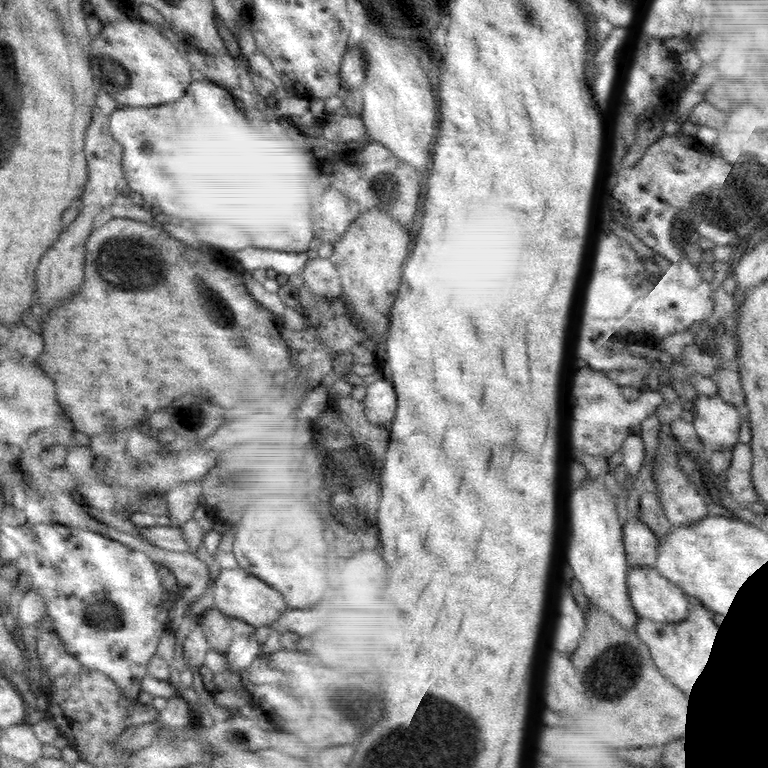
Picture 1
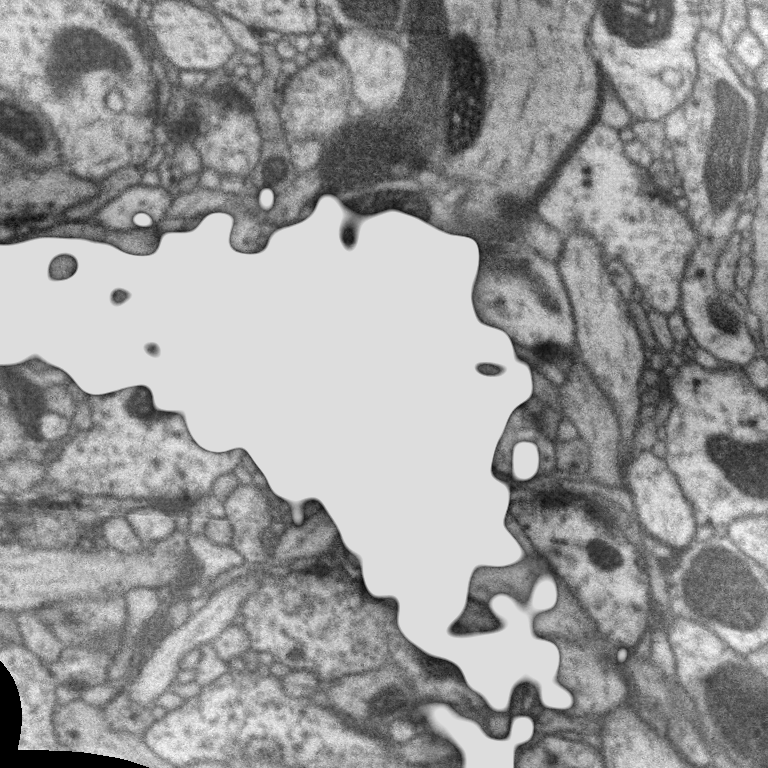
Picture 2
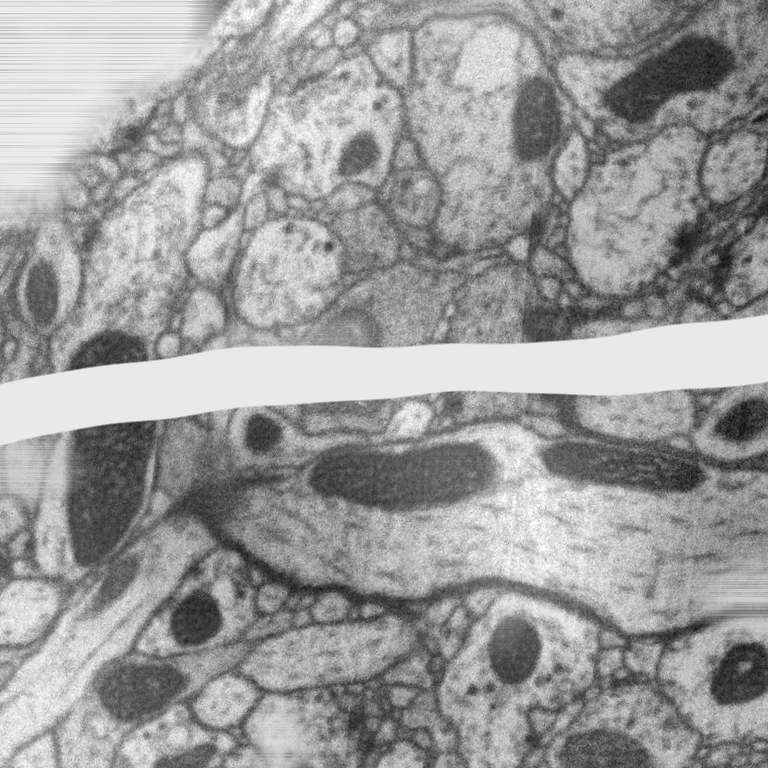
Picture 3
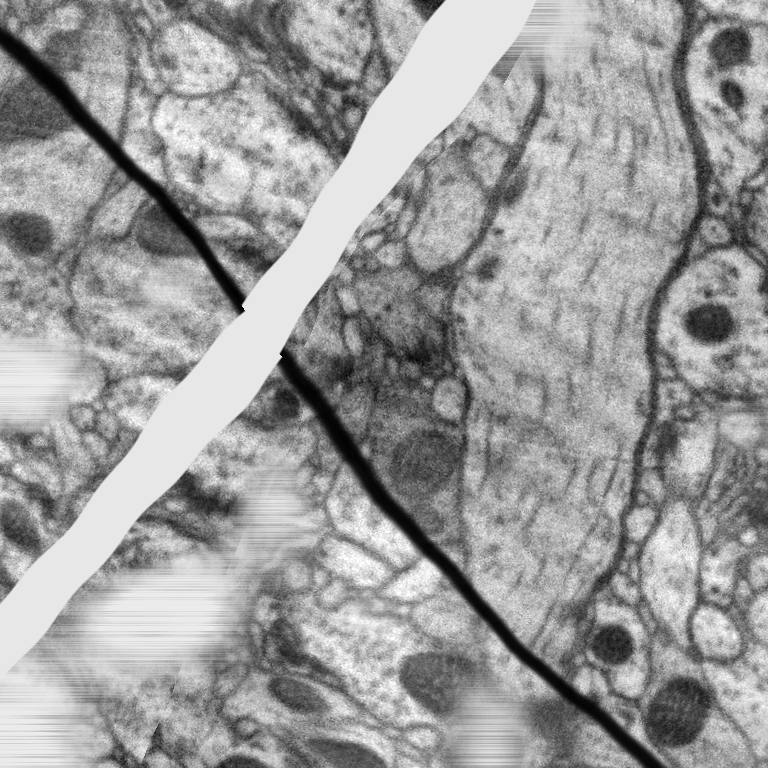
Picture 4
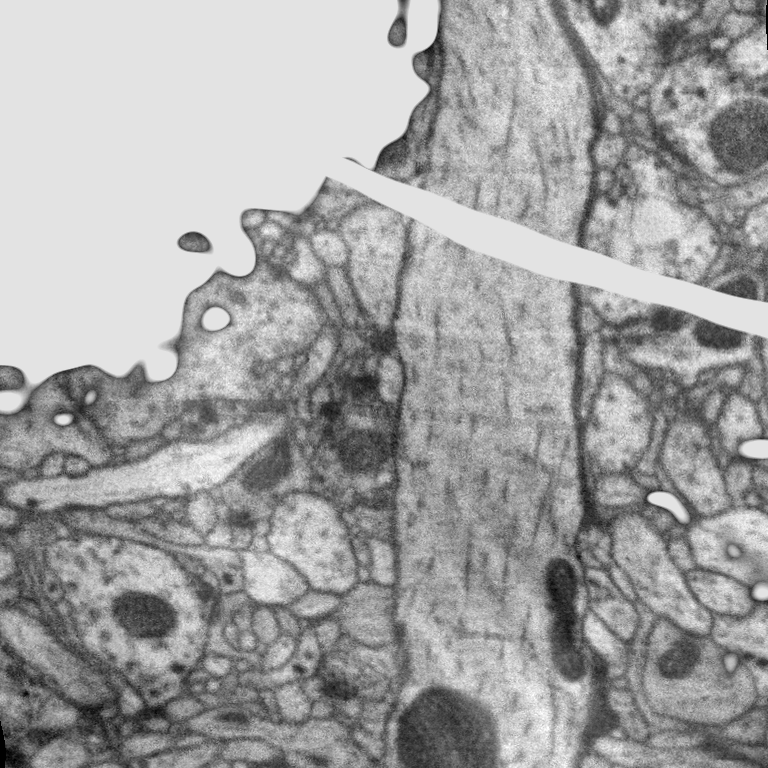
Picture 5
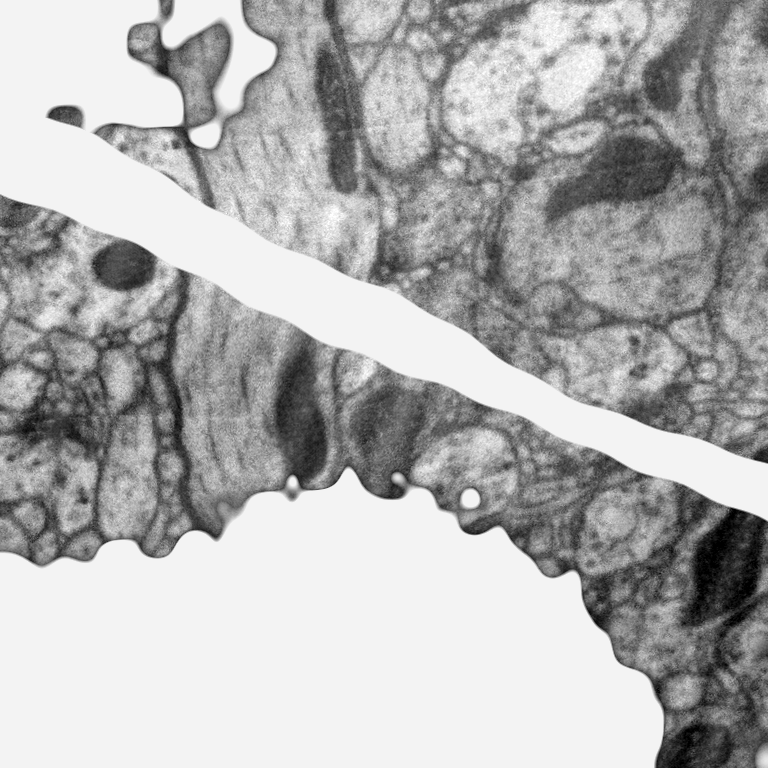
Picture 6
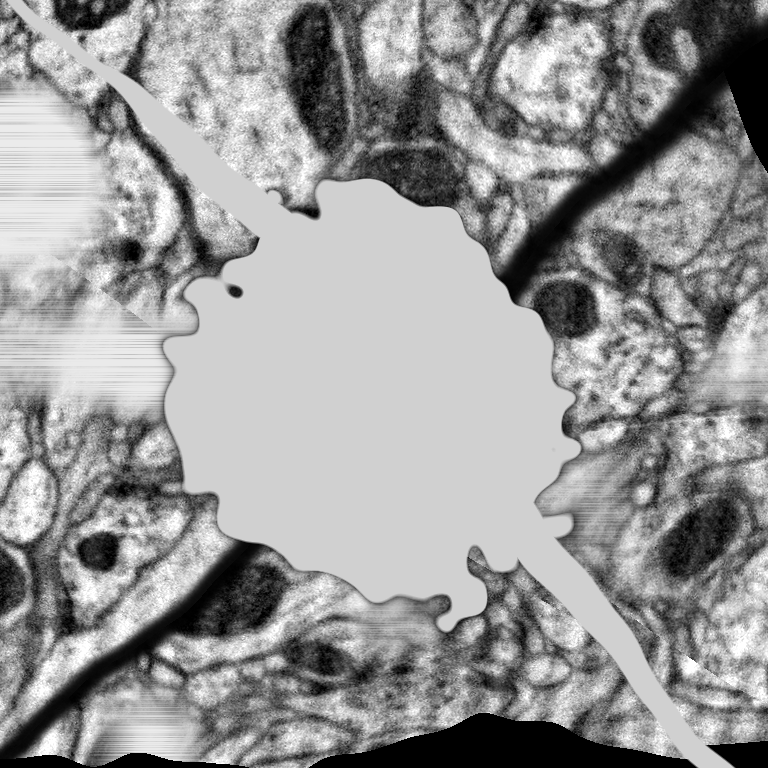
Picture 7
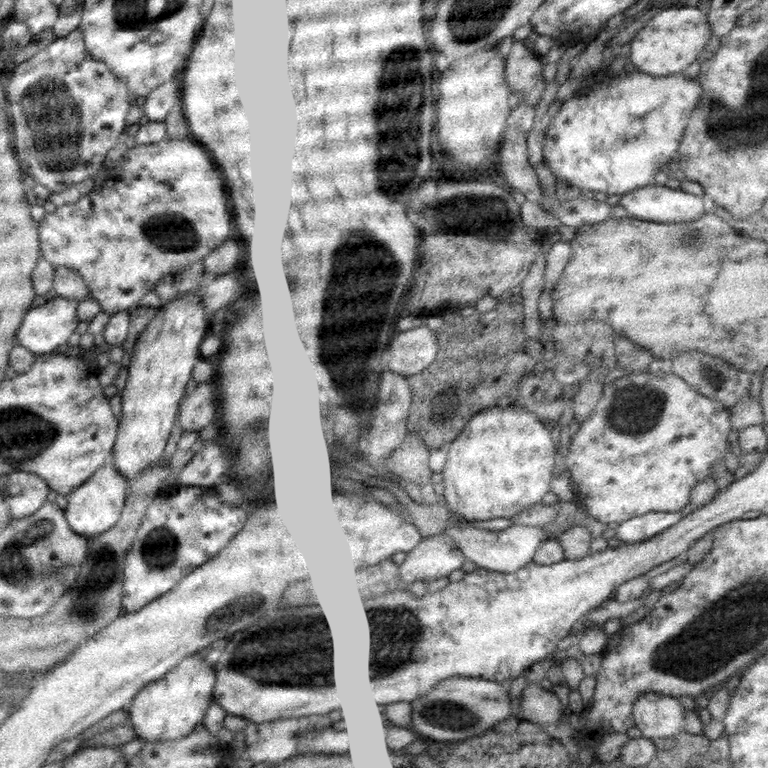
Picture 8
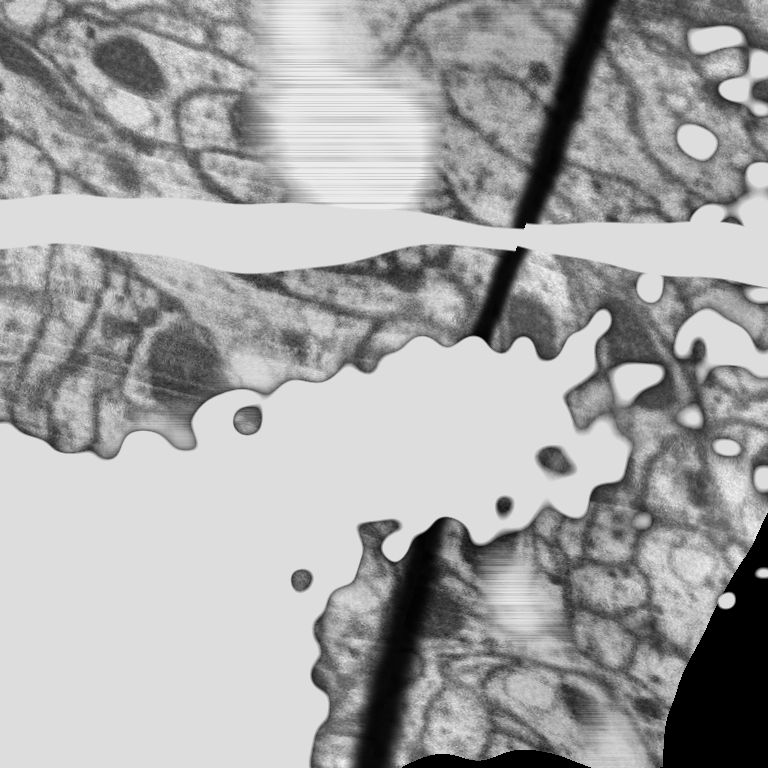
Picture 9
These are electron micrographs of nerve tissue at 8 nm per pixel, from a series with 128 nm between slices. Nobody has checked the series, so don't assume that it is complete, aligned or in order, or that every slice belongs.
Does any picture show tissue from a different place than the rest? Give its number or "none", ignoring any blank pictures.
9

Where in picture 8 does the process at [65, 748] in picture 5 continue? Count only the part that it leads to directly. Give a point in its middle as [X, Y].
[653, 715]

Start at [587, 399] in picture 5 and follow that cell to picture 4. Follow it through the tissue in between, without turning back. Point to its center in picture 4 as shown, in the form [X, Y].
[669, 394]

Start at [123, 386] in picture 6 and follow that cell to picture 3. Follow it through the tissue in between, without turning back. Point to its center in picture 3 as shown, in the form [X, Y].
[416, 671]

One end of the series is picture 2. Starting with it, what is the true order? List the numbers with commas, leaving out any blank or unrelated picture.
2, 7, 8, 3, 6, 4, 1, 5

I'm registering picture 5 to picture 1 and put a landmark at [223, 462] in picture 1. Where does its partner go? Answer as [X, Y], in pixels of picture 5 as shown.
[241, 454]

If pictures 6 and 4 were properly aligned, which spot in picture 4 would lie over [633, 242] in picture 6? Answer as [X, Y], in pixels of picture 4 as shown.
[159, 290]

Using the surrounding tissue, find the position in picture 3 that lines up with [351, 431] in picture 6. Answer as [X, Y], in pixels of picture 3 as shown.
[356, 425]

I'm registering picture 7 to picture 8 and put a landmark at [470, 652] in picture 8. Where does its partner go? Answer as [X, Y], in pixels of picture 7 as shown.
[354, 596]

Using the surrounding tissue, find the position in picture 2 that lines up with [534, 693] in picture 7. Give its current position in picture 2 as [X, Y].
[177, 764]

